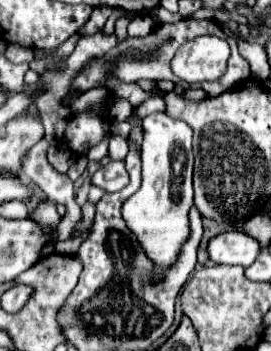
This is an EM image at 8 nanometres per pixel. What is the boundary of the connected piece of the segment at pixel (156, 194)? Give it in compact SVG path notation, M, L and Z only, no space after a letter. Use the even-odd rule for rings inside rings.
M153 113L143 119L143 185L121 207L127 229L137 237L139 247L153 263L153 283L165 281L165 273L177 263L177 257L189 237L189 209L193 207L193 129L165 113Z

